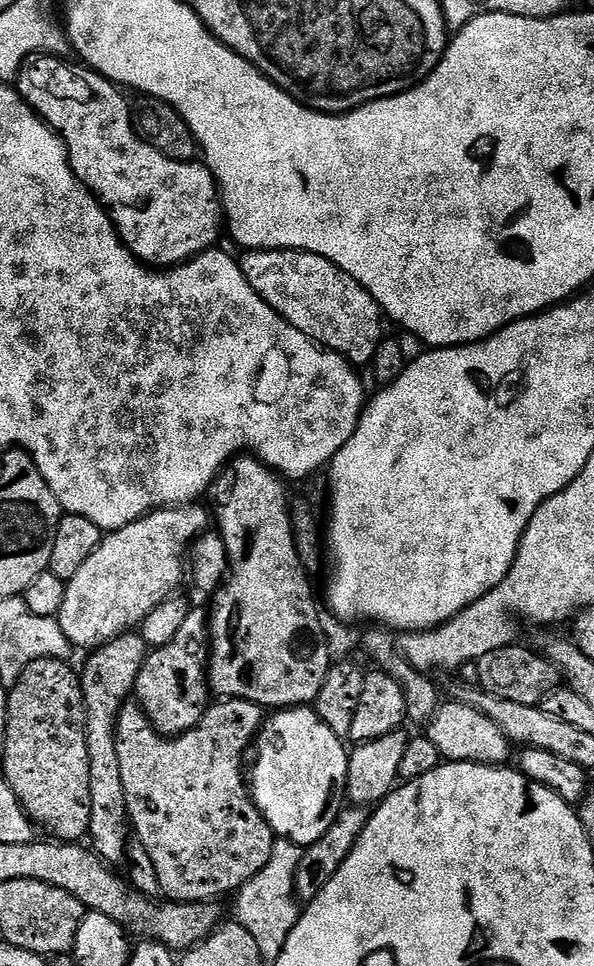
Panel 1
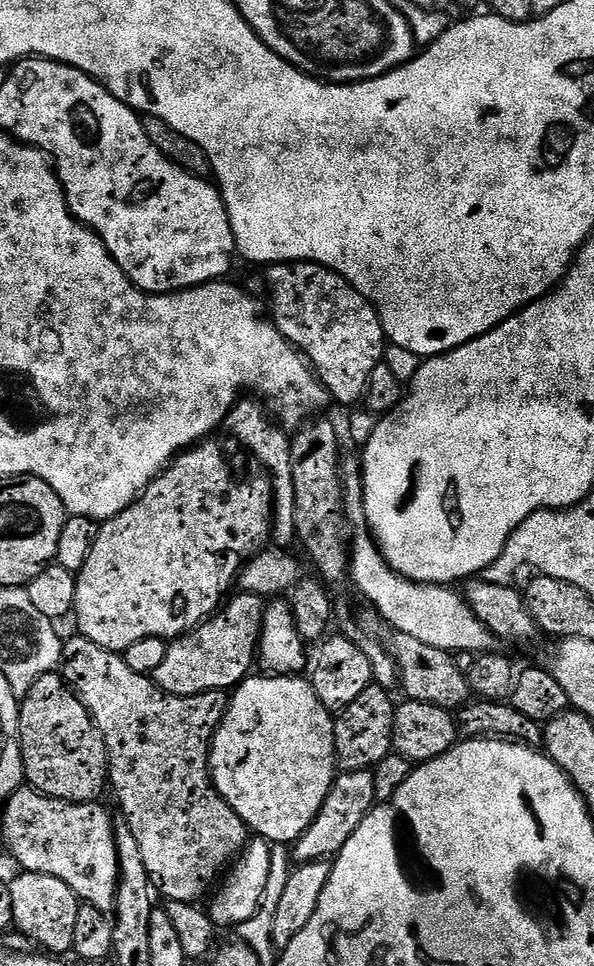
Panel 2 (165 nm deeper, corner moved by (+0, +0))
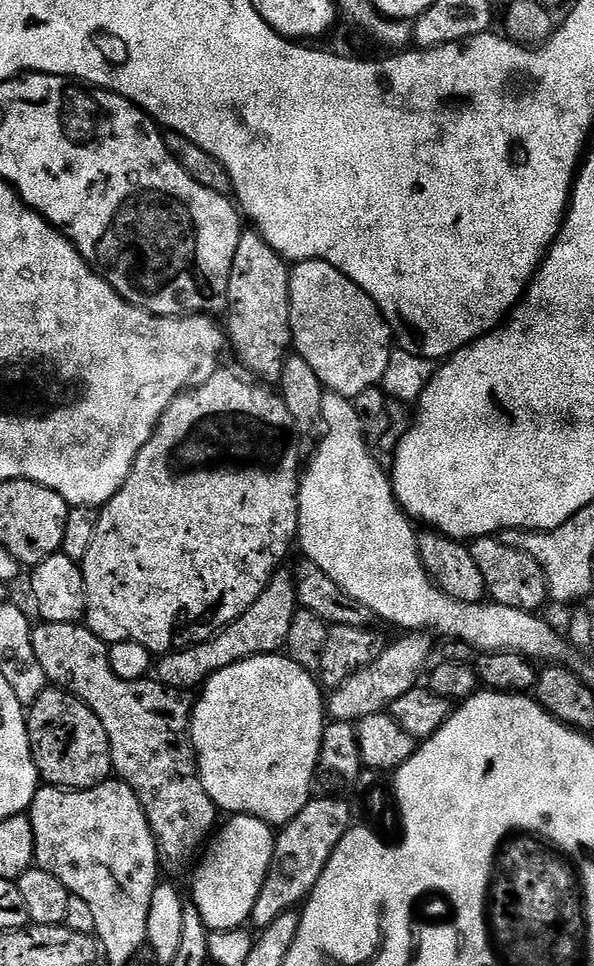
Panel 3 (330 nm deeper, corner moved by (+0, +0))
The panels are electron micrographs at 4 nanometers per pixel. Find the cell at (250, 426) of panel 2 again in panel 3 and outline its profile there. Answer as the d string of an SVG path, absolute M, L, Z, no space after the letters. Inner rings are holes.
M255 230L241 231L228 283L226 340L244 363L243 371L260 382L279 381L292 348L290 264ZM248 371L248 372L247 372ZM253 372L253 373L252 373ZM272 380L272 381L268 381Z

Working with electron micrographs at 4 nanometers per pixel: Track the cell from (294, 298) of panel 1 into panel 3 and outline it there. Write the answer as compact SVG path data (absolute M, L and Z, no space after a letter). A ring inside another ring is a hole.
M302 260L290 268L290 326L292 348L318 374L321 384L329 392L349 398L362 394L362 390L375 388L381 383L394 351L392 328L384 320L380 307L346 274L324 260Z

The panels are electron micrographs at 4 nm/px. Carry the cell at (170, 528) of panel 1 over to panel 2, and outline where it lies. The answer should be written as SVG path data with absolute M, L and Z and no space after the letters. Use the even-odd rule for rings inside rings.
M201 442L189 448L187 452L180 453L132 505L122 510L122 514L100 524L100 533L94 542L94 550L90 550L90 558L86 558L86 566L82 566L76 578L74 621L76 620L77 626L80 627L77 628L79 635L86 637L90 642L111 652L123 654L127 648L134 646L134 642L159 639L171 642L178 636L193 632L221 607L222 601L229 595L228 587L231 584L233 587L245 563L269 543L272 535L272 481L263 475L256 476L253 480L235 480L223 450L216 444L208 443L212 442Z

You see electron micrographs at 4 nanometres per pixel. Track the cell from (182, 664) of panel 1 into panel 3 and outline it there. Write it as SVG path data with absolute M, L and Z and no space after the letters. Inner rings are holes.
M277 571L246 614L242 614L234 623L227 624L212 639L161 655L154 668L155 679L168 688L196 690L215 672L226 670L226 666L249 660L251 656L279 653L290 634L290 622L294 622L294 614L298 611L296 581L291 571L284 571Z

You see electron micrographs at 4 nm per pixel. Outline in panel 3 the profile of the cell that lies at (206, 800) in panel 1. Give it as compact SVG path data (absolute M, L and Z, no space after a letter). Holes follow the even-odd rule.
M37 623L33 627L31 641L34 654L46 674L49 685L72 693L86 707L94 710L98 722L102 722L102 730L106 730L106 738L110 742L112 771L123 784L134 790L138 802L142 802L144 813L150 822L150 830L156 839L161 869L165 873L180 872L188 863L191 865L218 824L217 806L202 786L196 749L192 747L190 729L193 697L179 688L168 688L155 678L143 680L118 678L118 674L114 674L110 666L109 645L99 640L83 623Z

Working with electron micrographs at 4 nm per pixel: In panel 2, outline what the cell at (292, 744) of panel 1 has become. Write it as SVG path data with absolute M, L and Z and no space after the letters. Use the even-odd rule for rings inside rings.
M252 674L231 693L228 709L210 745L210 771L218 794L238 813L257 837L291 845L314 822L332 781L338 775L333 713L318 702L311 679L303 675Z

